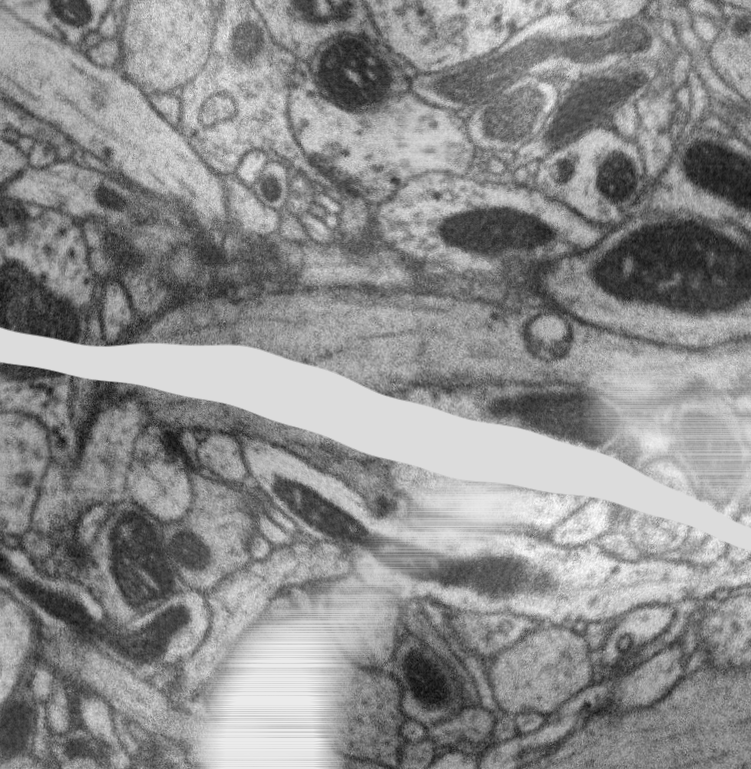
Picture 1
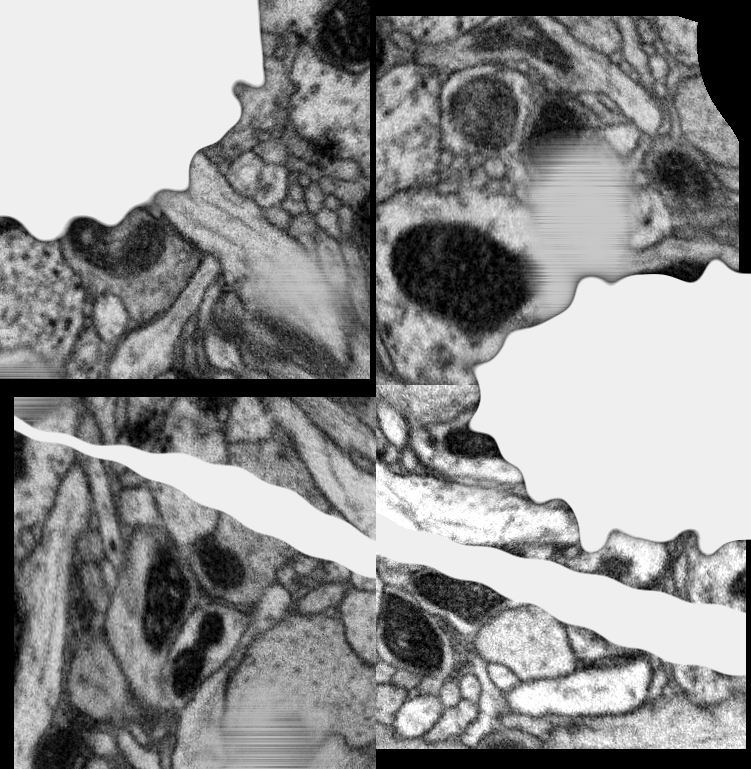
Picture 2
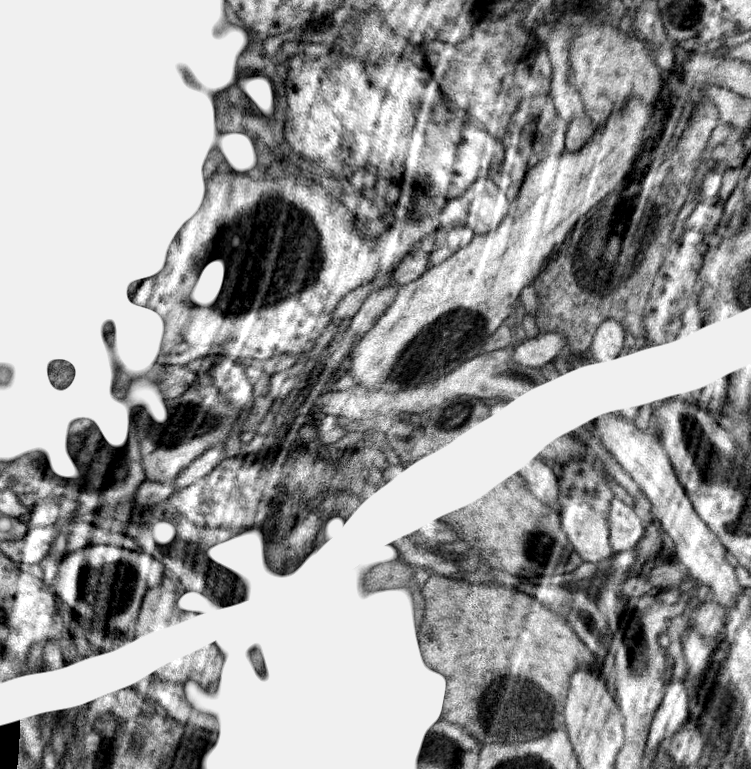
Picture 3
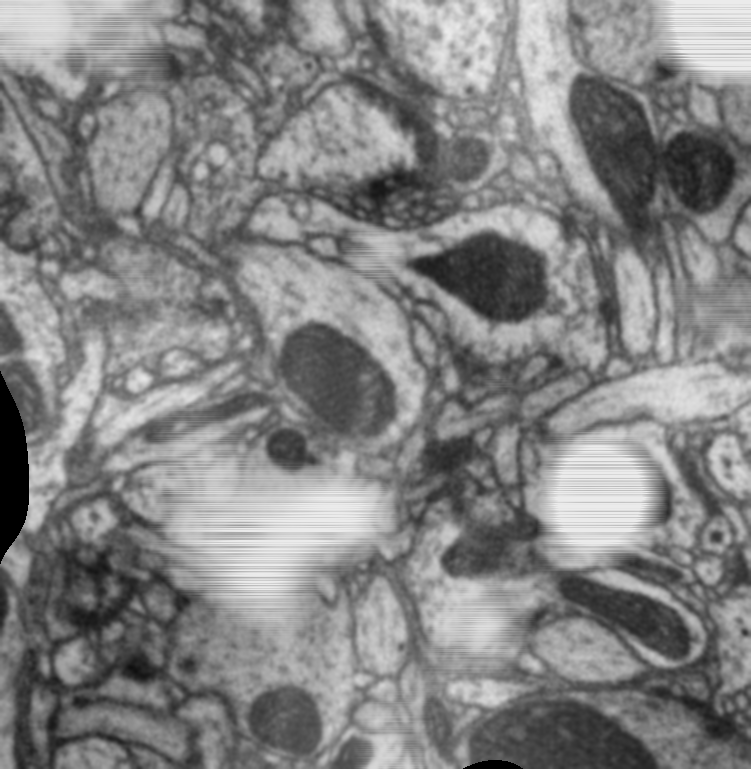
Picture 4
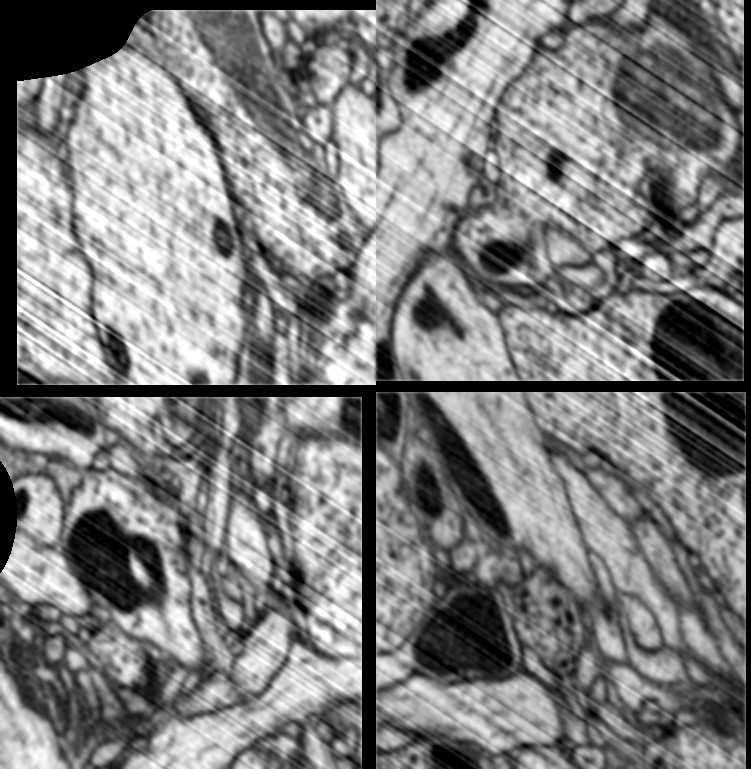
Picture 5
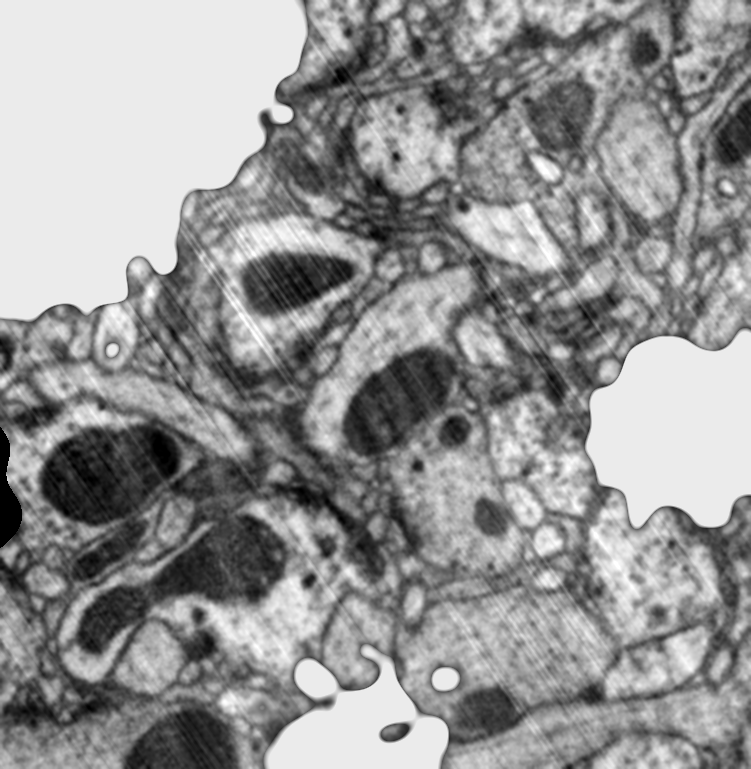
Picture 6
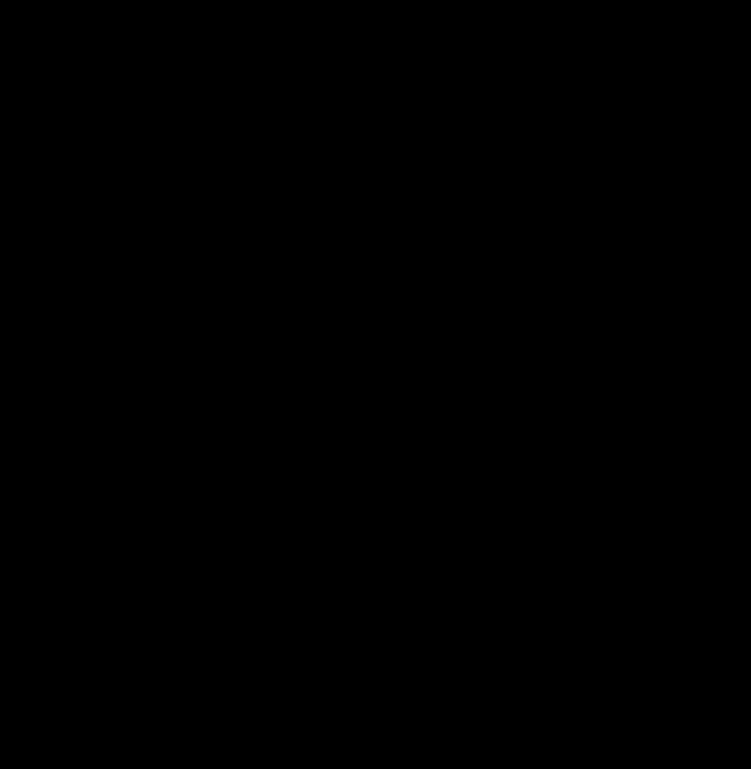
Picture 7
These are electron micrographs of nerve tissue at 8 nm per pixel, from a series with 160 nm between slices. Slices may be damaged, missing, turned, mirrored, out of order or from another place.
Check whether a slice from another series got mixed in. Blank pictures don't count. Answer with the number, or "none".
5

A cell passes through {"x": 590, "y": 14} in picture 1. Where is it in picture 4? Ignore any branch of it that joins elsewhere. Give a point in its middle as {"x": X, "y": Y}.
{"x": 630, "y": 23}

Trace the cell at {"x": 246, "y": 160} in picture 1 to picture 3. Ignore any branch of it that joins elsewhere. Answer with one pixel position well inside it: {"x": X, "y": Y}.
{"x": 243, "y": 281}

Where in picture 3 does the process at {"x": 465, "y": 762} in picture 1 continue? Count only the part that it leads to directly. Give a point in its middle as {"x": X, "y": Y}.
{"x": 430, "y": 753}

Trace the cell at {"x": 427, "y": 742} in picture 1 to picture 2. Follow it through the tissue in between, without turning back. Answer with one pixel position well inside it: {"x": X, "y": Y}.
{"x": 385, "y": 699}

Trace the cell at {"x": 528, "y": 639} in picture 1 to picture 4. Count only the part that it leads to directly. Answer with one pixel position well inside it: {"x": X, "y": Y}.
{"x": 577, "y": 646}

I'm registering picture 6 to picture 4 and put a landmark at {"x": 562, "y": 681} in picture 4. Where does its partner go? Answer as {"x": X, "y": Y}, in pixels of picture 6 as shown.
{"x": 180, "y": 688}

